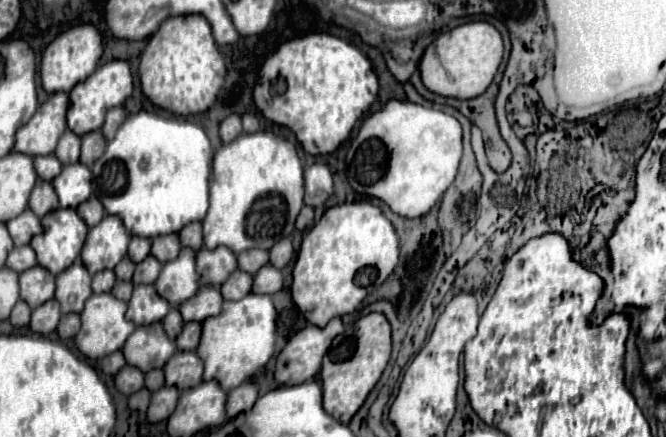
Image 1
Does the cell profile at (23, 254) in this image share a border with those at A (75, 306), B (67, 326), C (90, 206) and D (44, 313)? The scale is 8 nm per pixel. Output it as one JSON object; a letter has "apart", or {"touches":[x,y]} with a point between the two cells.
{"A":"apart","B":"apart","C":"apart","D":"apart"}

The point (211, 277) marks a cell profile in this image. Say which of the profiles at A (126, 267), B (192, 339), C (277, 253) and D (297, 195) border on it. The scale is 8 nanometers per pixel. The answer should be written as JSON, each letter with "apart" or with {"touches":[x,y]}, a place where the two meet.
{"A":"apart","B":"apart","C":"apart","D":{"touches":[223,246]}}

